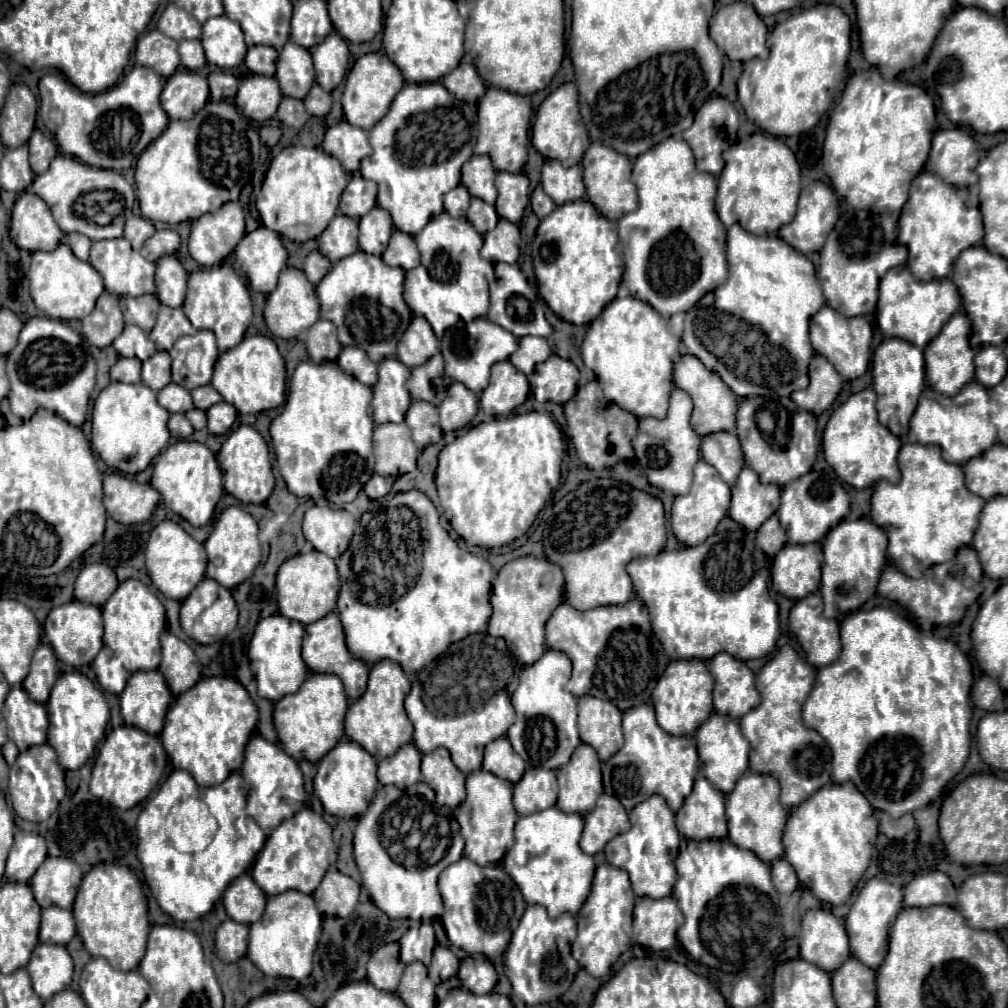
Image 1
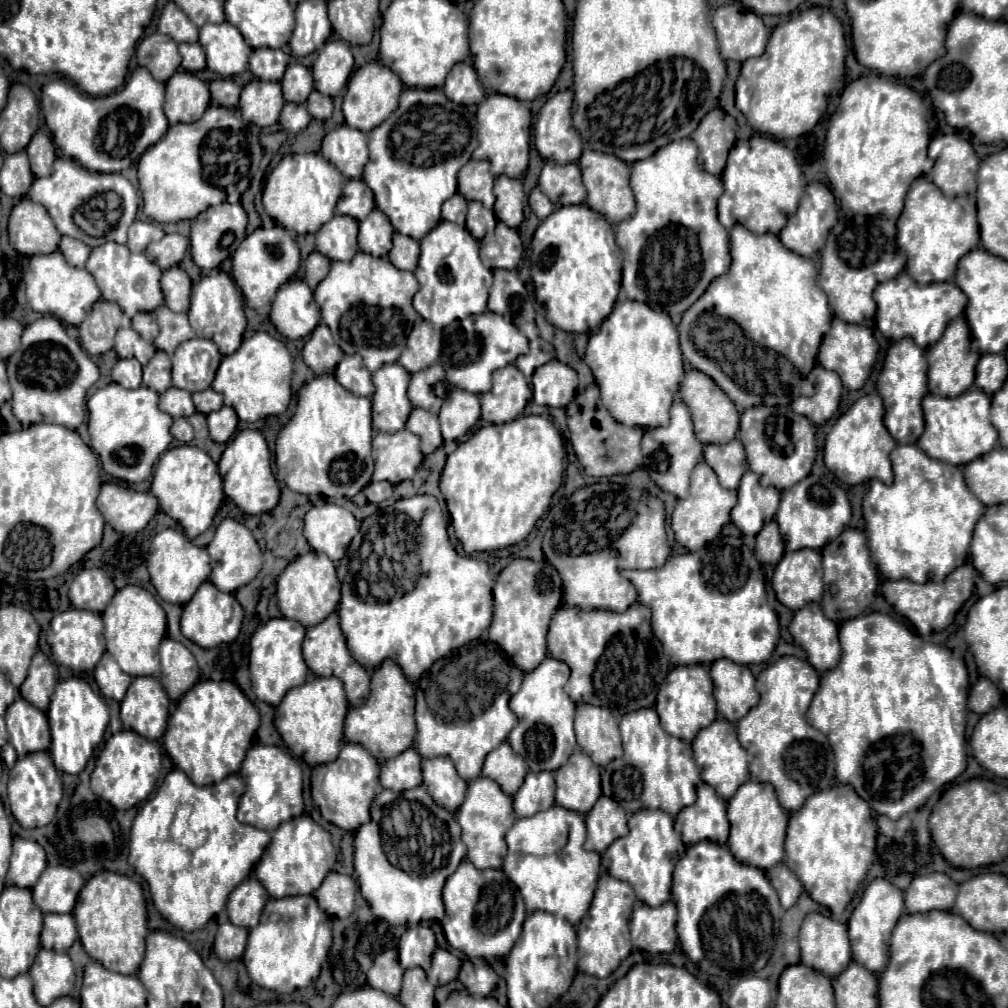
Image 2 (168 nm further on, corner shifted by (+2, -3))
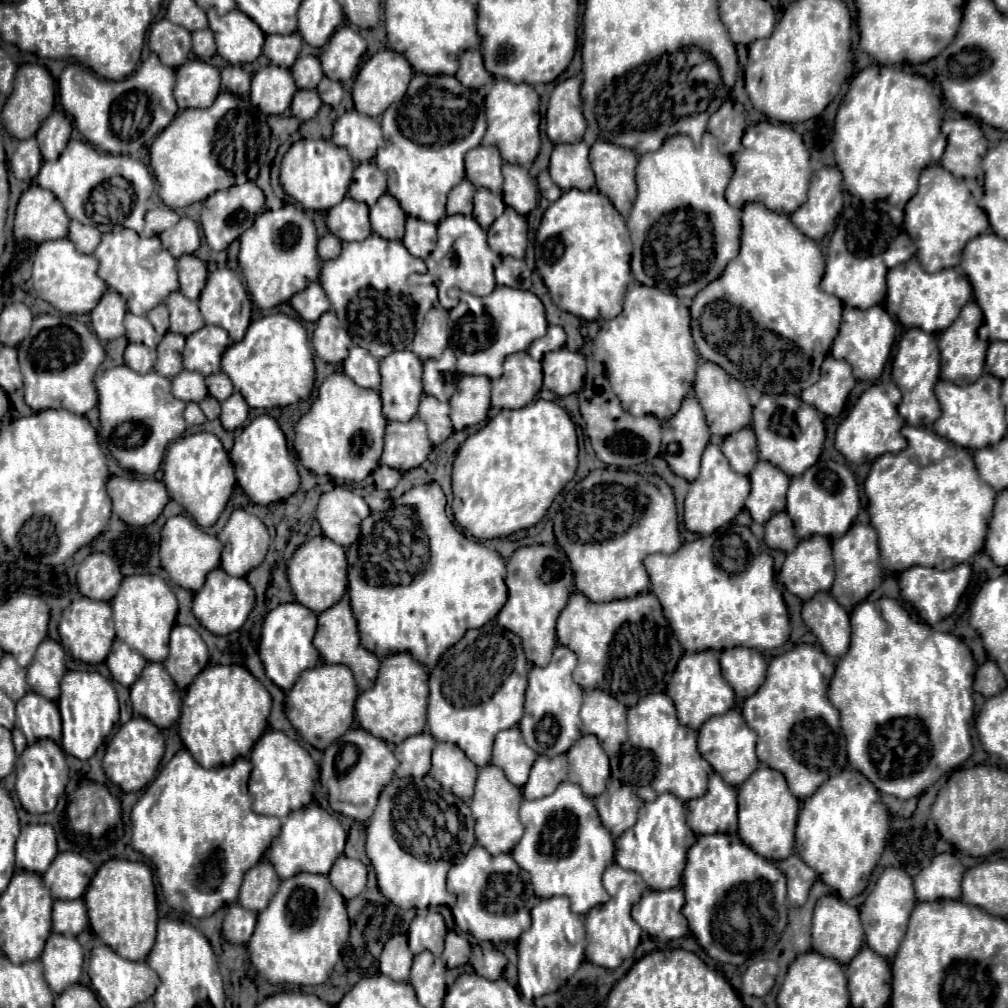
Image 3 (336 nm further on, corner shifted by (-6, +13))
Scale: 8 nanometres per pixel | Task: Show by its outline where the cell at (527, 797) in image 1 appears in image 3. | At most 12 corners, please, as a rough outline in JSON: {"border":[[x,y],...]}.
{"border":[[538,756],[524,798],[552,794],[566,780],[564,756]]}

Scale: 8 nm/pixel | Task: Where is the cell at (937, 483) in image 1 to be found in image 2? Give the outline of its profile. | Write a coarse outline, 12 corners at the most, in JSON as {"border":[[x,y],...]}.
{"border":[[914,444],[862,500],[886,580],[942,582],[984,504]]}

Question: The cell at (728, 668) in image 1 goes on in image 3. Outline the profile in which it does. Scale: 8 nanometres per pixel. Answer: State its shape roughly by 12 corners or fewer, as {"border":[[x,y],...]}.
{"border":[[752,648],[720,656],[722,676],[736,698],[752,696],[766,660]]}

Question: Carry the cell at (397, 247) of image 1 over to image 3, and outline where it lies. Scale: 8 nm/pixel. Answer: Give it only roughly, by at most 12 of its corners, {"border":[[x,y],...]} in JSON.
{"border":[[406,220],[402,244],[424,260],[436,244],[436,224]]}

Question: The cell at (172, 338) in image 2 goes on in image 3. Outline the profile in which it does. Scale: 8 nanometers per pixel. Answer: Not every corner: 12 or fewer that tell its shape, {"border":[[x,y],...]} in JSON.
{"border":[[166,300],[170,332],[188,336],[204,326],[196,300]]}

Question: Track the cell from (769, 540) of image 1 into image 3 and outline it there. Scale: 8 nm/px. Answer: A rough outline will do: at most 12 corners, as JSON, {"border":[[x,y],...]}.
{"border":[[786,512],[766,522],[764,542],[792,552],[800,538]]}

